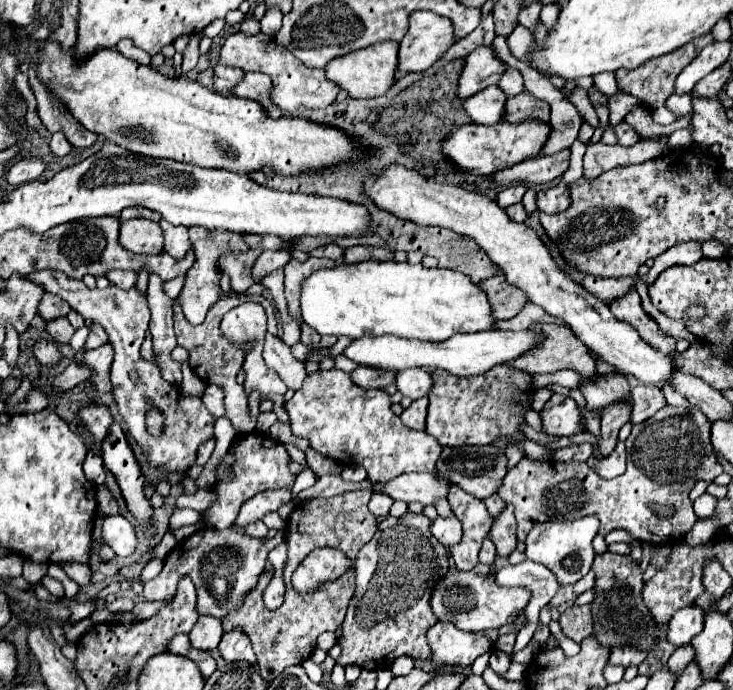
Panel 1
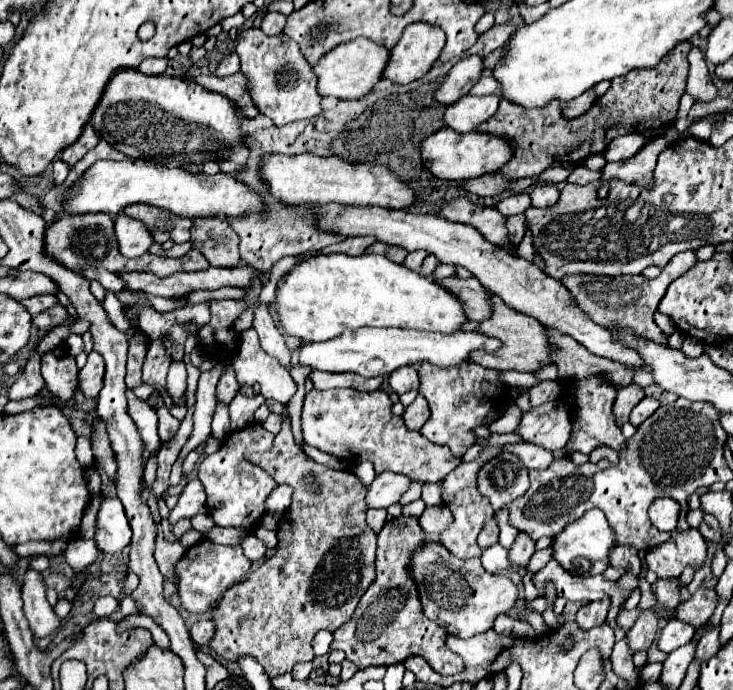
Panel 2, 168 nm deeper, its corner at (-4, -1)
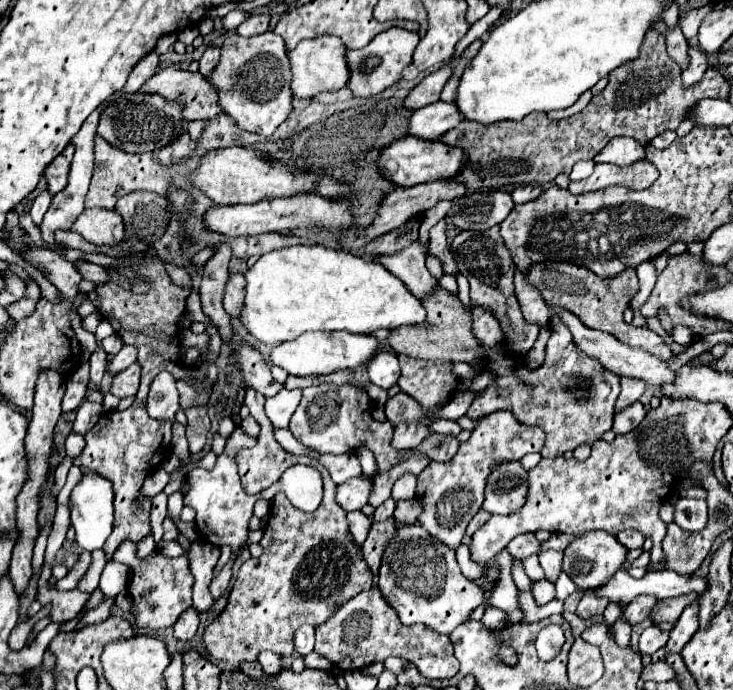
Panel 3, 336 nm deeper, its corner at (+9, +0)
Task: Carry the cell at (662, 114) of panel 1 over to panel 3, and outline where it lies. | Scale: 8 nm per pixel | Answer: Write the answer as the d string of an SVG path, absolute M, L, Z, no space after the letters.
M689 48L689 56L691 56L691 62L689 62L689 66L683 70L683 84L685 84L685 88L695 86L697 82L701 82L703 74L705 74L705 70L707 70L705 52L695 50L695 48Z

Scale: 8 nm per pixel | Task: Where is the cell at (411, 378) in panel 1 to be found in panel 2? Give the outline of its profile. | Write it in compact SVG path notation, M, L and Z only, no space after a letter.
M406 365L406 367L400 367L398 371L390 373L388 383L390 383L392 391L396 391L398 395L402 395L402 393L406 393L406 391L410 391L410 389L418 389L420 377L418 377L416 367Z

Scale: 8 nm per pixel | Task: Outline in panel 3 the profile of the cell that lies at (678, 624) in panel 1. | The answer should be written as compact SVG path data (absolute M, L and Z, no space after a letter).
M649 626L643 630L641 638L639 638L639 650L641 654L653 654L659 648L663 648L669 640L669 632L661 630L659 626Z

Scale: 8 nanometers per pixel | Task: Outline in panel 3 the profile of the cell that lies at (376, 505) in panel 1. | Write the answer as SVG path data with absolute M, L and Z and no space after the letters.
M349 512L347 514L347 520L349 520L349 530L355 538L357 544L363 544L365 538L367 538L367 532L369 532L369 526L371 526L371 520L363 514L363 512Z

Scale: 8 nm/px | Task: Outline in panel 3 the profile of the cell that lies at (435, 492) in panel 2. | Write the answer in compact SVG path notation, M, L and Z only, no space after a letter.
M403 474L395 486L393 486L393 500L399 502L399 500L405 500L405 498L415 498L415 476L413 474Z

